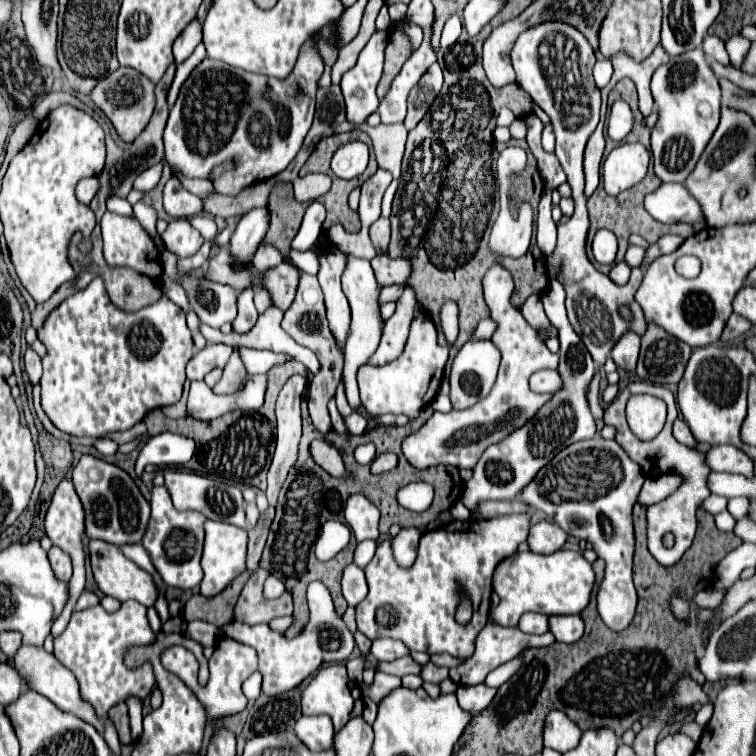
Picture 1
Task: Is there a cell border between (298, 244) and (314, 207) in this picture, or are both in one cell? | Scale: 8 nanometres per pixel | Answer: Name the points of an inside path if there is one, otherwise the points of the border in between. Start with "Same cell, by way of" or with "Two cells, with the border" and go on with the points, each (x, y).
Same cell, by way of (310, 226)

